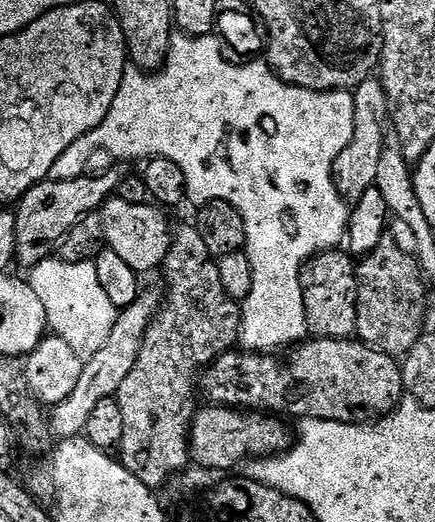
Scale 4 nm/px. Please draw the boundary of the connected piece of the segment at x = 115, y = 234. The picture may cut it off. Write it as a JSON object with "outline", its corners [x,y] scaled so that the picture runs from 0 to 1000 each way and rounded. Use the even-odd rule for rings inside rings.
{"outline":[[[257,377],[232,398],[237,429],[241,431],[241,462],[260,485],[269,485],[299,515],[331,519],[366,519],[393,475],[398,427],[384,421],[386,406],[345,387],[297,391],[274,379]]]}

